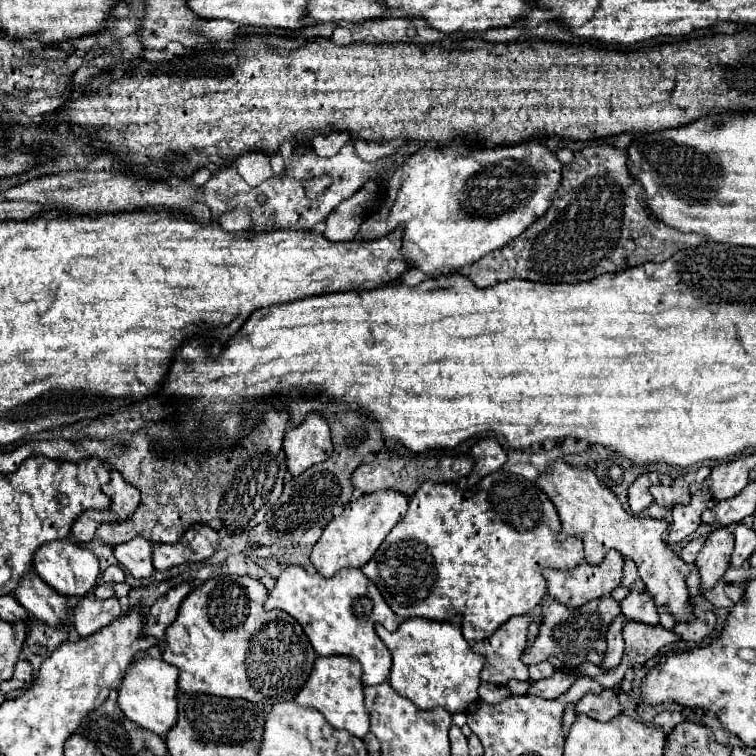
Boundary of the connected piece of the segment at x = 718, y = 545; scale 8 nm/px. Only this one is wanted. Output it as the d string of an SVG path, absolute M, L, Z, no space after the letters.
M717 527L709 533L703 549L697 555L697 569L701 575L701 589L713 589L729 567L733 551L733 533L727 527Z

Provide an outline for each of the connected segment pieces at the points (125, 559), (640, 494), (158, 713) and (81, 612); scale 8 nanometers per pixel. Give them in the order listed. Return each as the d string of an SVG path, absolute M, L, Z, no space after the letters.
M135 537L135 539L127 541L127 543L115 545L113 555L137 579L145 579L145 577L149 577L153 573L151 543L145 541L143 537Z
M647 473L639 475L633 481L633 485L629 487L629 507L631 507L633 513L639 513L639 511L647 509L653 503L649 487L651 487L651 479L649 479Z
M149 655L135 659L125 671L123 685L119 689L117 699L121 711L139 727L165 737L165 733L177 723L177 677L179 671L163 659L153 659Z
M85 597L73 609L73 627L79 633L79 637L89 637L95 631L99 631L101 627L109 625L121 613L123 613L123 609L121 609L117 597L111 597L105 601Z

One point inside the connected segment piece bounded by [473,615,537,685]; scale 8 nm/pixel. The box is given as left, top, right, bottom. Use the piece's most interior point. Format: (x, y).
(502, 650)

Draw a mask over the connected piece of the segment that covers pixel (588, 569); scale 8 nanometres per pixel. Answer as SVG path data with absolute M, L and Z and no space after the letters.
M609 551L603 559L603 563L599 565L589 565L589 563L581 563L571 571L559 571L559 569L545 569L543 577L547 579L549 585L549 595L555 597L557 601L561 601L563 605L575 609L585 605L591 599L597 599L601 595L609 595L615 587L621 585L621 577L623 577L623 557L617 551Z

